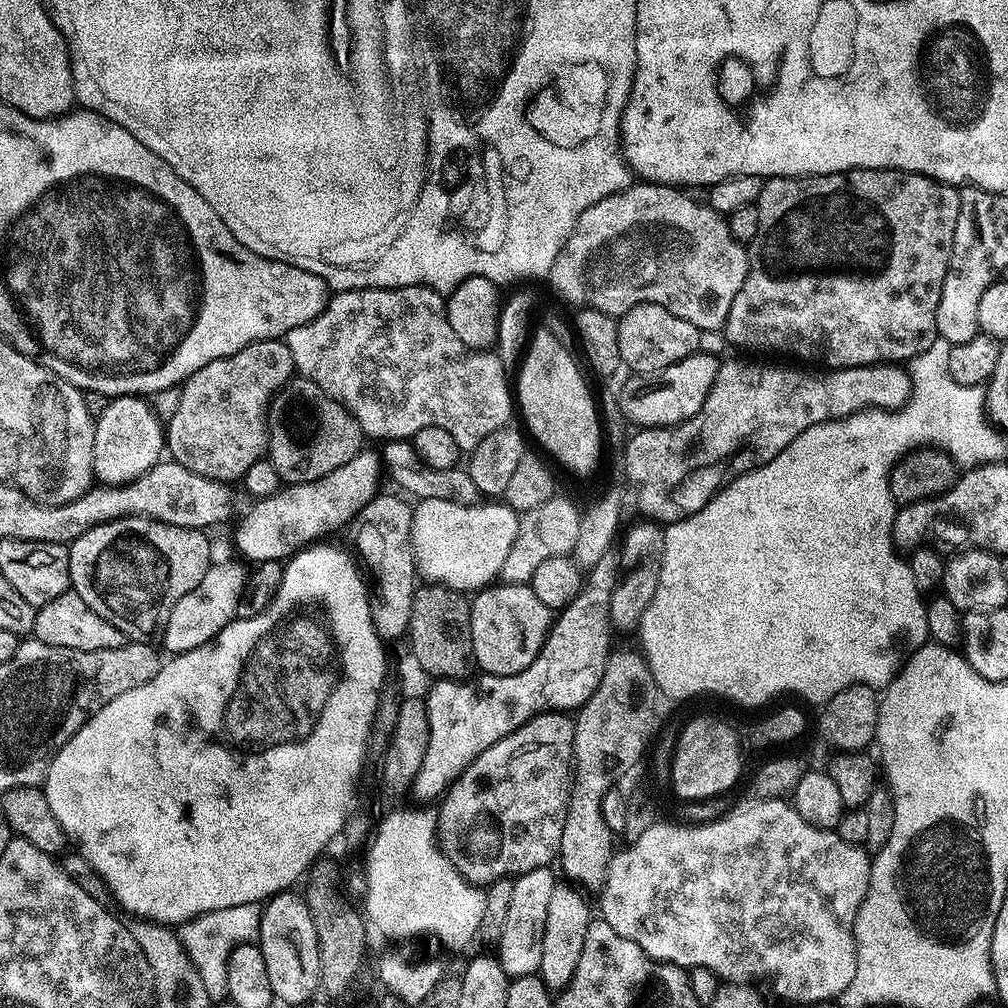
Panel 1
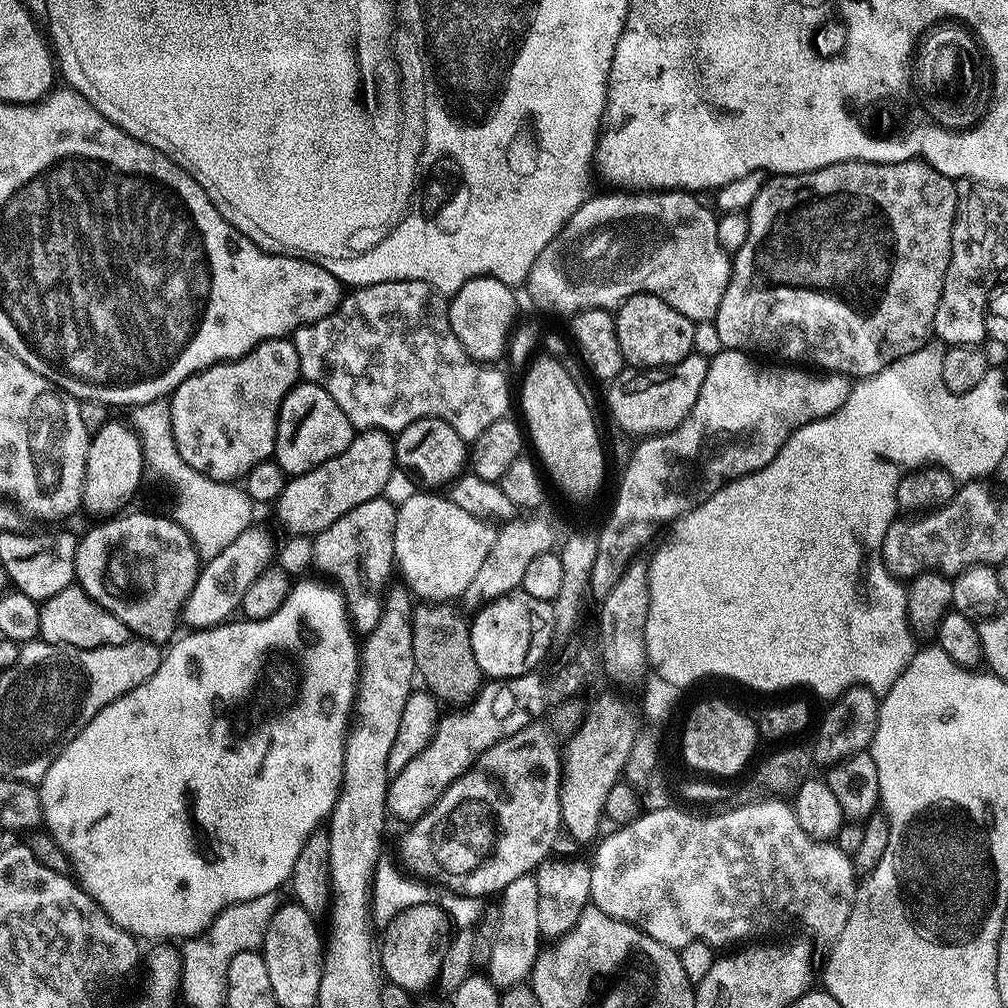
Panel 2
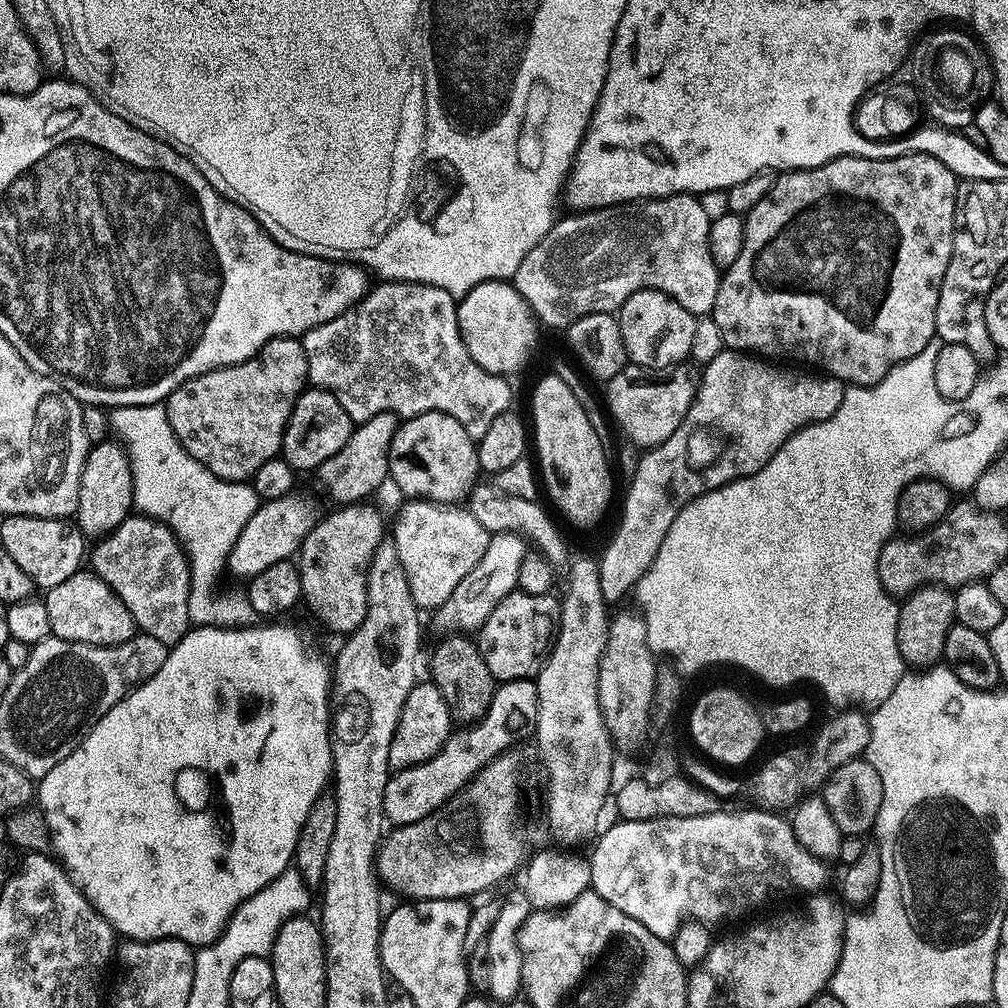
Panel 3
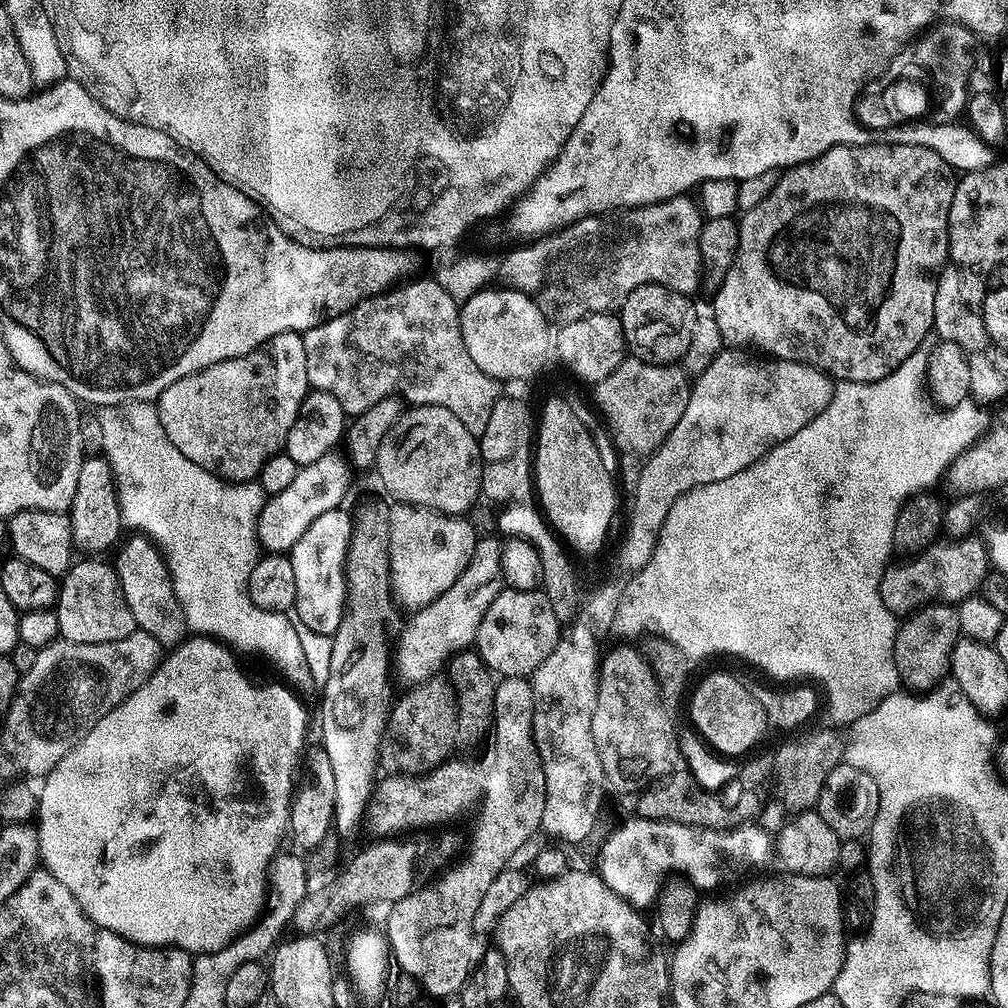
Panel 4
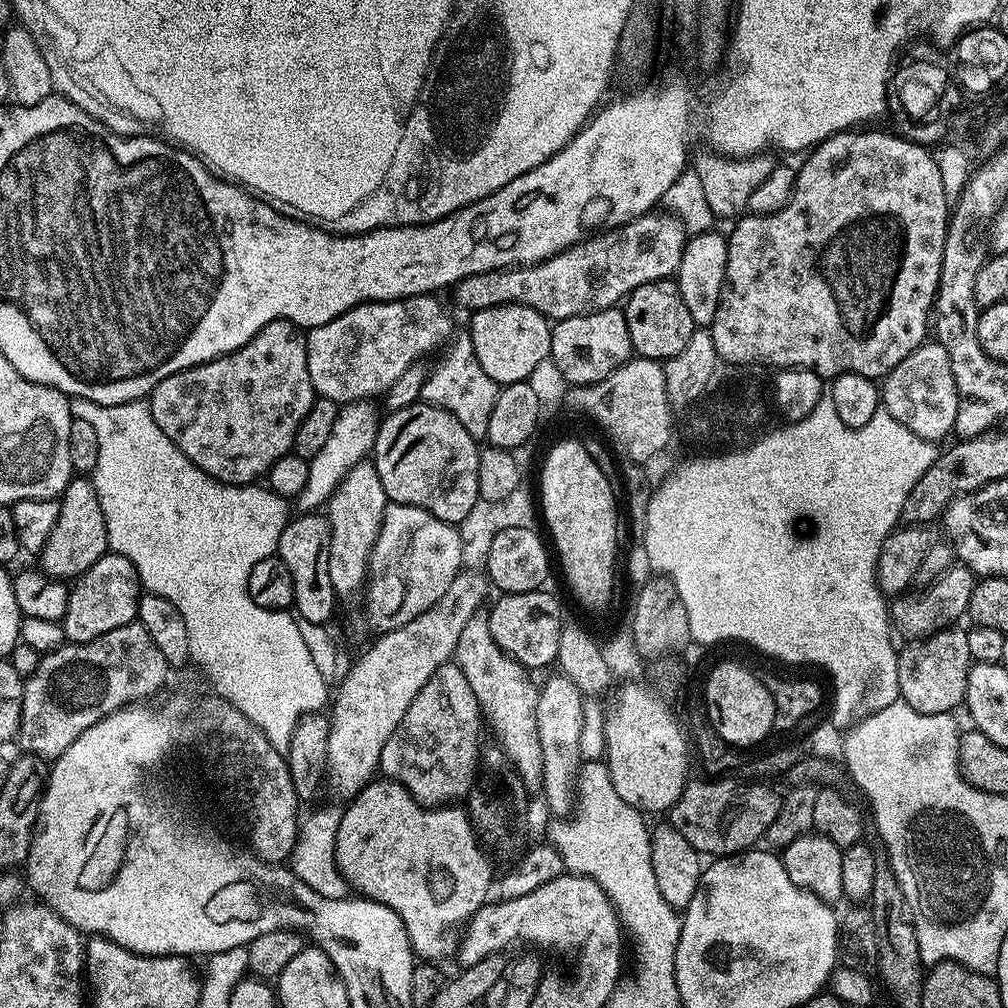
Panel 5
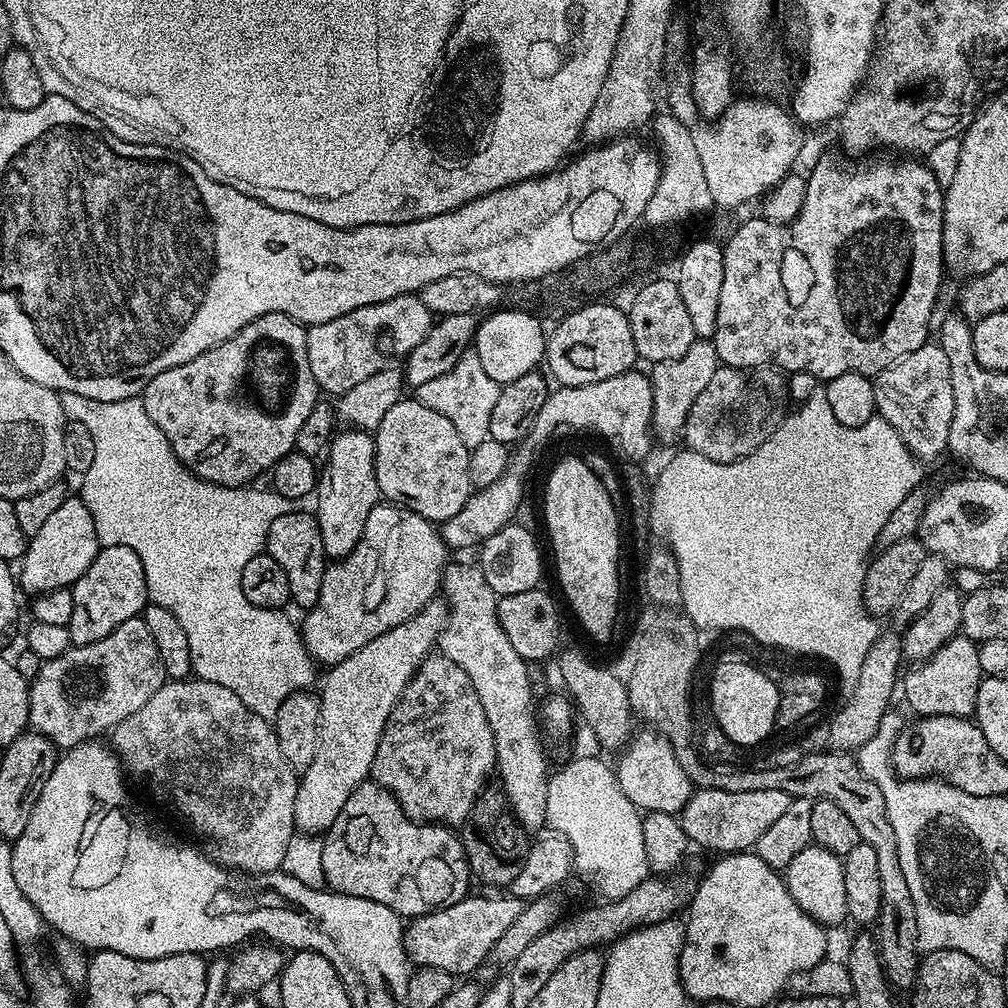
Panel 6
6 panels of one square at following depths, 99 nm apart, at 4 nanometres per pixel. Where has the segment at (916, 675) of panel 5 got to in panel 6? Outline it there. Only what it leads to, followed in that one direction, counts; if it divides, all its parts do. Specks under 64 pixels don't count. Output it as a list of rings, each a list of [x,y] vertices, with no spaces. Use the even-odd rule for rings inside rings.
[[[958,634],[946,642],[929,660],[919,661],[908,673],[902,676],[902,688],[904,684],[904,700],[917,713],[917,717],[926,716],[962,716],[971,717],[976,711],[976,699],[978,698],[978,686],[984,676],[982,666],[978,666],[978,644],[969,636]]]

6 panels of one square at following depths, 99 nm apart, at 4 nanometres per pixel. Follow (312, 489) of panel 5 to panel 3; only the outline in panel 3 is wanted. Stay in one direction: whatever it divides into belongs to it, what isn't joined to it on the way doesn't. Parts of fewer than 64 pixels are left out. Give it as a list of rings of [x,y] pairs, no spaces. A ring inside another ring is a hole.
[[[299,494],[263,501],[250,518],[250,522],[246,522],[238,542],[232,548],[228,556],[227,571],[236,576],[251,578],[262,574],[266,566],[274,566],[274,562],[292,560],[299,553],[300,544],[306,534],[310,534],[321,516],[322,512],[316,509],[315,502]]]

